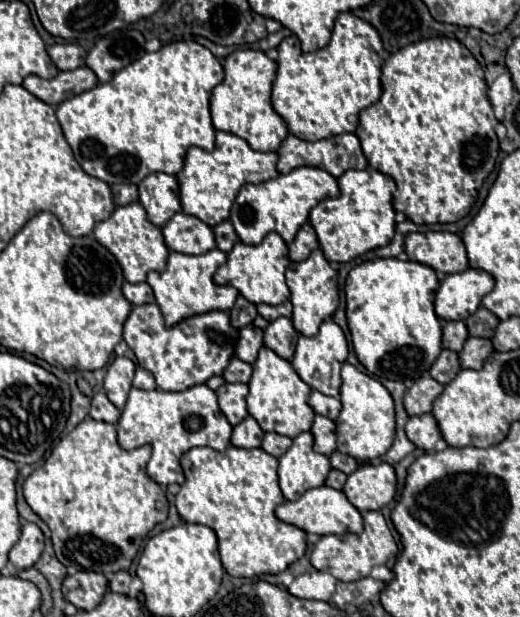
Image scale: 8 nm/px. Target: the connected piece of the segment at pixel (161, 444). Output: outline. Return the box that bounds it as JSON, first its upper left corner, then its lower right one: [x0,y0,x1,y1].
[117,385,231,483]

